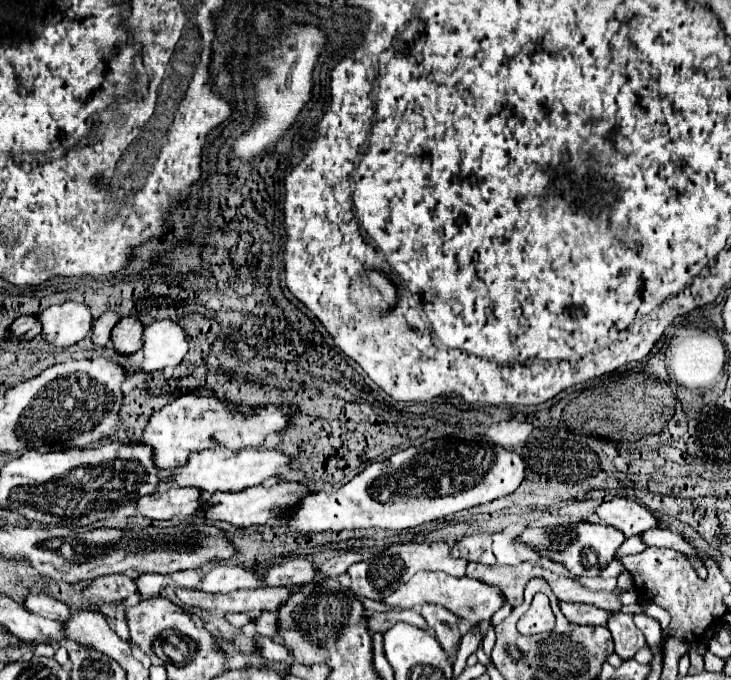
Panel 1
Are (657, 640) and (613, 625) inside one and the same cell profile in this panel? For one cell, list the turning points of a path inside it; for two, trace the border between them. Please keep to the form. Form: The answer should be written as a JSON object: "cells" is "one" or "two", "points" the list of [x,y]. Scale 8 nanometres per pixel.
{"cells":"two","points":[[633,615],[634,624],[644,633],[650,646]]}

